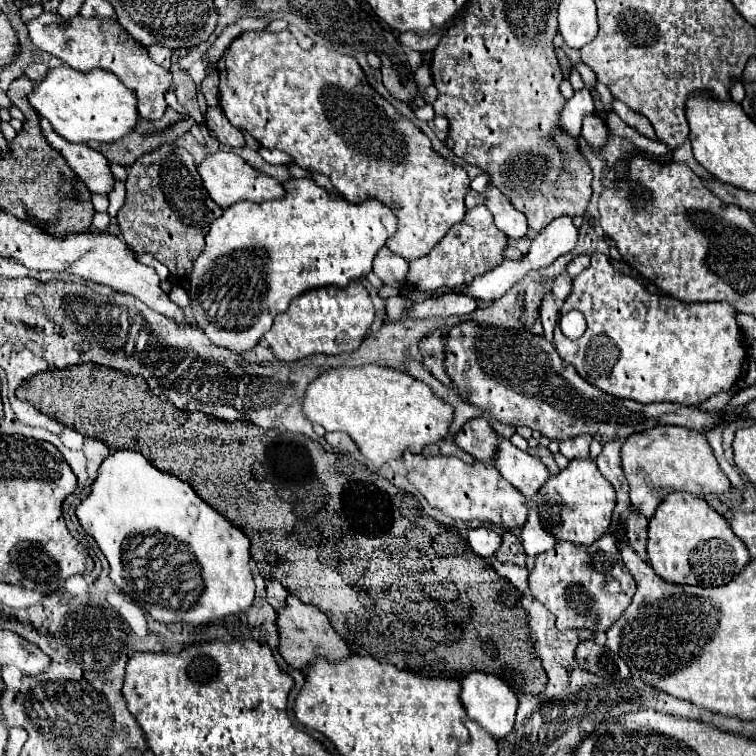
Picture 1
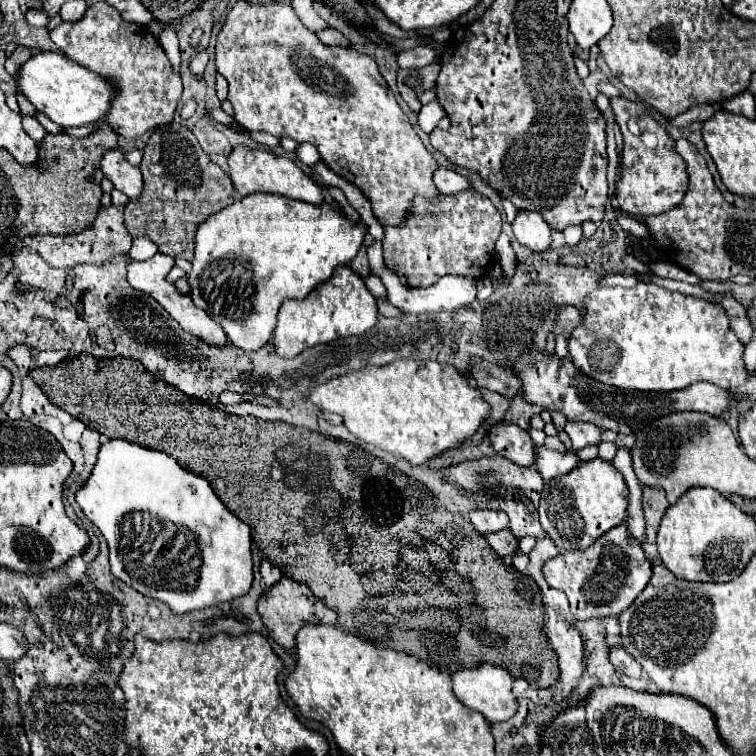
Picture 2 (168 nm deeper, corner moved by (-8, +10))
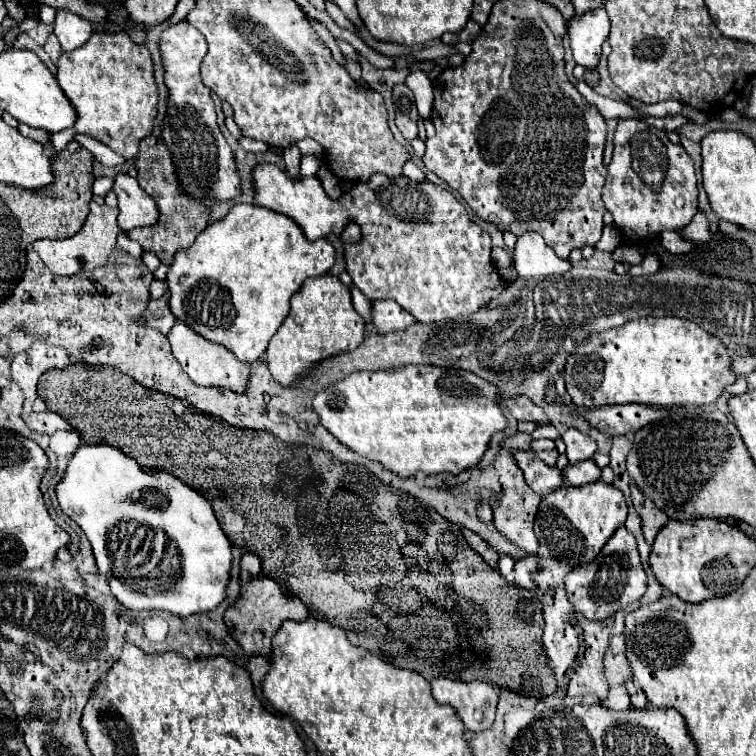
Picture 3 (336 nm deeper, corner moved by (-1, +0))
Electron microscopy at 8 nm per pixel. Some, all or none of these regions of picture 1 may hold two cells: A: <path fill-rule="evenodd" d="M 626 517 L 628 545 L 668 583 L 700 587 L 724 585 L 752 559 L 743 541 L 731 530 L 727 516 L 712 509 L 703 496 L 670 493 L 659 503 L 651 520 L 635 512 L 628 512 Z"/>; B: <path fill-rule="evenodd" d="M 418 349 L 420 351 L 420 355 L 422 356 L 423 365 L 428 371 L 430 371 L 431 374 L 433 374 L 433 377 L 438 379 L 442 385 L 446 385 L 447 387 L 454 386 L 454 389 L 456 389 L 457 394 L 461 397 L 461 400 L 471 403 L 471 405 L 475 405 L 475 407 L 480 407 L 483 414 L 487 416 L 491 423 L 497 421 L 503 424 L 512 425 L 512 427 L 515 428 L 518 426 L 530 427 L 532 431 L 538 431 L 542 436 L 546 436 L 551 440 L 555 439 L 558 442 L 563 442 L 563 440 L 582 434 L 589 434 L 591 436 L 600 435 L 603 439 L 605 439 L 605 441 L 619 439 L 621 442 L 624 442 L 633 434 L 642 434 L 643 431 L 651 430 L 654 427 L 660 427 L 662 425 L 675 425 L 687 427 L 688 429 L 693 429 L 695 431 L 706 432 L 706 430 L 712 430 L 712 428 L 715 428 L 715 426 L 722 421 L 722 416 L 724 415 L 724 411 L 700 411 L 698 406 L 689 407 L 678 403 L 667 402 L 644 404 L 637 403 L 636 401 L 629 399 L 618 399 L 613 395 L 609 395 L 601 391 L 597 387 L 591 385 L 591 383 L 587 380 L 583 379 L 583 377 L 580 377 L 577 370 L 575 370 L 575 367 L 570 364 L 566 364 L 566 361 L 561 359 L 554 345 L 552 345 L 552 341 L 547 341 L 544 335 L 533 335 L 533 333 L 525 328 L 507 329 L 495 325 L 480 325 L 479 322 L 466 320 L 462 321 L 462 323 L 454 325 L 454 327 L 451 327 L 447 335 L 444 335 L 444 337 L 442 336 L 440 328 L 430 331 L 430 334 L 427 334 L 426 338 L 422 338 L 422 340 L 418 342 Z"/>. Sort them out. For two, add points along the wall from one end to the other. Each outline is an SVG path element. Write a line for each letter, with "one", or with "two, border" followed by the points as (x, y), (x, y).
A: two, border (648, 520), (646, 529), (646, 555), (648, 561)
B: two, border (443, 337), (443, 366), (452, 385)

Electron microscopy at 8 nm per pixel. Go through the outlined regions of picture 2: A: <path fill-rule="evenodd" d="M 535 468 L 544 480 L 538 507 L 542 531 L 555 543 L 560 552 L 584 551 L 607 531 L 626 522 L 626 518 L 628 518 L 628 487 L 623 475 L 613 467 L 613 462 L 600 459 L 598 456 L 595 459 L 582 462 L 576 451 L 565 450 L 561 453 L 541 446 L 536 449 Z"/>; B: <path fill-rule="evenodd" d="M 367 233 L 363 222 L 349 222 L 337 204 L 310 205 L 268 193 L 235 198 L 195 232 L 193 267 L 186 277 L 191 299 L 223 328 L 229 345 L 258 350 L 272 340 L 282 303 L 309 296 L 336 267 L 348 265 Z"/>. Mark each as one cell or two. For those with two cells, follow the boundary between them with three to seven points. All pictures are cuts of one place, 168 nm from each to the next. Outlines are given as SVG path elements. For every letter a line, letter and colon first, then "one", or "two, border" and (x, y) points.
A: two, border (582, 463), (568, 472), (554, 476), (544, 482)
B: one

